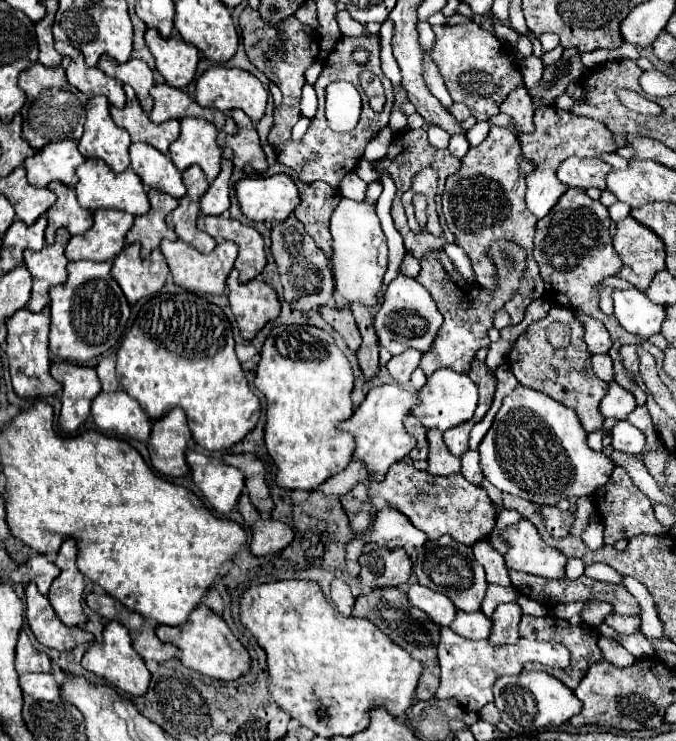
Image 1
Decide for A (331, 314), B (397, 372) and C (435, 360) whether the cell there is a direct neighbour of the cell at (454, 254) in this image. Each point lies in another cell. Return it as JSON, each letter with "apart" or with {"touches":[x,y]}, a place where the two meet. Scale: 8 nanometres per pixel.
{"A":"apart","B":"apart","C":{"touches":[457,269]}}

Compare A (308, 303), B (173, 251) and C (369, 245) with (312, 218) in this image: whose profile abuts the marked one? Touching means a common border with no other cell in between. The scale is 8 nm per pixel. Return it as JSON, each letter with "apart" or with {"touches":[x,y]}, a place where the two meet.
{"A":{"touches":[313,239]},"B":"apart","C":{"touches":[331,234]}}

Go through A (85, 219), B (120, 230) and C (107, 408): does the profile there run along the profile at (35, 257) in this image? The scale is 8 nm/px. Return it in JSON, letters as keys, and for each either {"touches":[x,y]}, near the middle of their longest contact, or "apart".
{"A":{"touches":[55,235]},"B":{"touches":[64,250]},"C":"apart"}

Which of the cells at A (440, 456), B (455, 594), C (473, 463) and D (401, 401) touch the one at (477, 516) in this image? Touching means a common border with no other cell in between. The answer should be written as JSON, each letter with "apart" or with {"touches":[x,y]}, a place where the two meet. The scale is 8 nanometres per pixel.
{"A":{"touches":[441,475]},"B":{"touches":[453,537]},"C":{"touches":[468,479]},"D":{"touches":[388,469]}}

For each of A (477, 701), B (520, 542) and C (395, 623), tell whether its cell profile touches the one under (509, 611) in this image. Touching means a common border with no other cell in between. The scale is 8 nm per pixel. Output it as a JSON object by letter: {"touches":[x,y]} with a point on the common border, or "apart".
{"A":{"touches":[502,644]},"B":"apart","C":"apart"}

